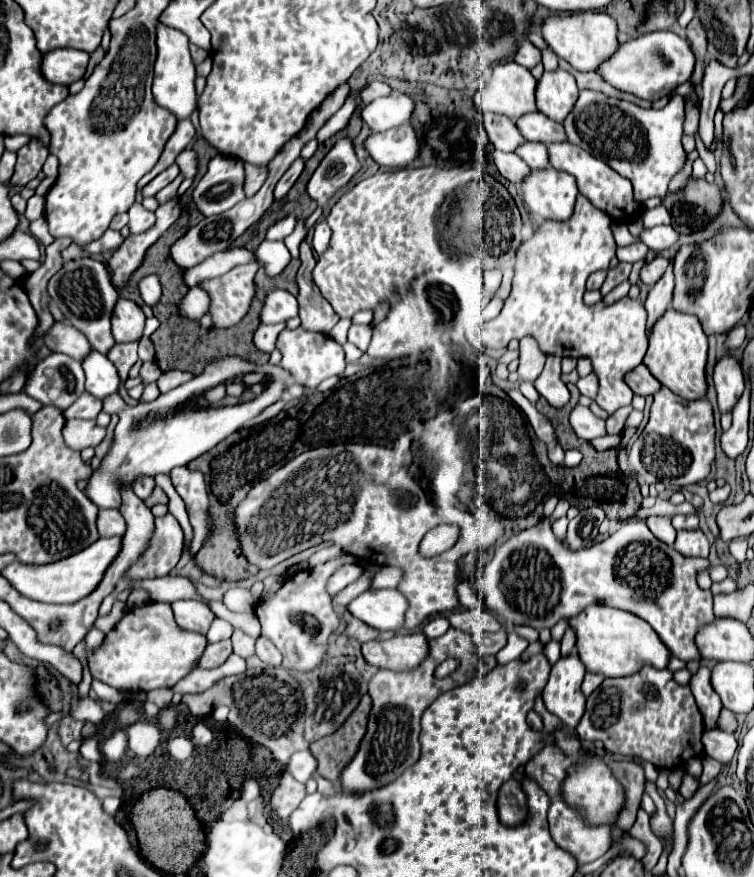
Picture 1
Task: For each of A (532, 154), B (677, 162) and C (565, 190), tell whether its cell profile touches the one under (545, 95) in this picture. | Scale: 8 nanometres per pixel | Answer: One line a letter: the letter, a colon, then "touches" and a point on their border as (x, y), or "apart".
A: apart
B: touches (572, 107)
C: apart

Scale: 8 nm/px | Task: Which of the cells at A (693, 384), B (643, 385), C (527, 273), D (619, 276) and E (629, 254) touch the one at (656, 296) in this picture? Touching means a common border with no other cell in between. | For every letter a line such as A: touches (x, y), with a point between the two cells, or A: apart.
A: touches (659, 318)
B: apart
C: touches (646, 319)
D: apart
E: apart

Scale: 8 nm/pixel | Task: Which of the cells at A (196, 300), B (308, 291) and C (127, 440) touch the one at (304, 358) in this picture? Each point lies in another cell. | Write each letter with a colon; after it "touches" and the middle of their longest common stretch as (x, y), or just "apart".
A: apart
B: touches (313, 330)
C: touches (286, 371)

